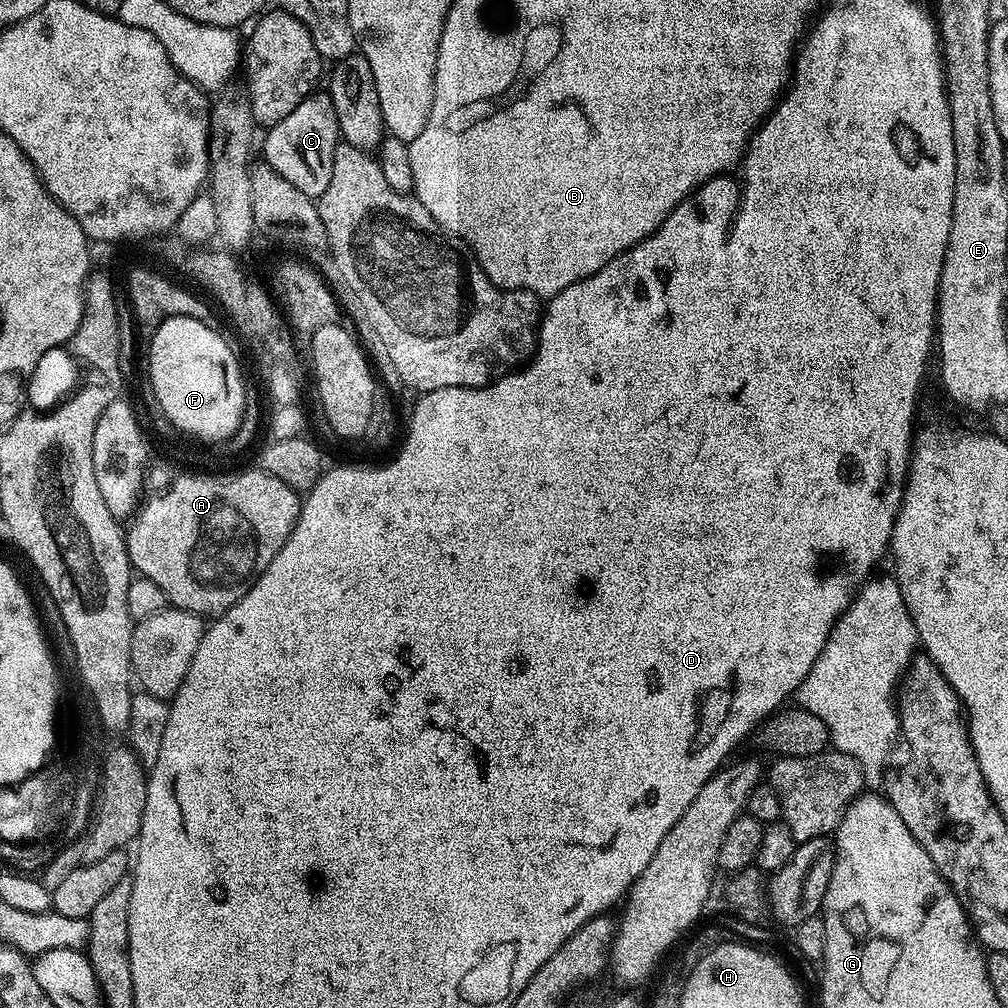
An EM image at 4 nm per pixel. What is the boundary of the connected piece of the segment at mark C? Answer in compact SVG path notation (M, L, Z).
M313 91L312 95L298 102L298 106L294 106L294 110L290 110L282 122L271 125L267 132L263 163L282 174L282 178L286 178L290 186L302 190L302 194L319 198L326 186L330 186L334 150L340 136L340 126L336 123L334 106L327 91Z

